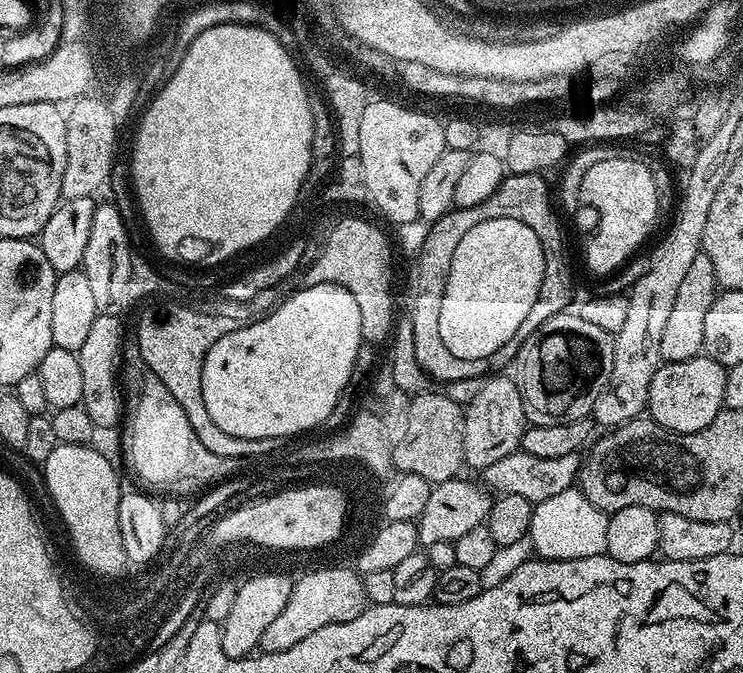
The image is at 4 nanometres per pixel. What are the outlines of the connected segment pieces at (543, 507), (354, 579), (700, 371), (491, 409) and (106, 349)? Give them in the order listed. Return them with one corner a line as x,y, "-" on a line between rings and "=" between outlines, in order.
573,486
546,498
532,510
532,521
527,537
532,540
532,551
541,560
577,560
594,558
606,553
606,526
609,513
604,512
579,487
=
355,567
316,568
305,576
297,575
282,614
278,614
278,618
274,618
274,622
262,633
259,651
290,650
290,646
302,642
302,638
314,634
314,630
322,630
322,626
354,622
354,618
358,618
358,614
362,614
367,607
369,603
364,589
364,578
=
707,354
686,358
686,362
664,362
650,382
647,415
671,432
690,434
710,426
724,408
727,367
=
492,374
483,381
484,385
472,396
464,408
464,462
470,469
483,470
494,466
506,454
520,448
520,439
526,427
522,394
515,379
508,374
=
96,315
93,324
76,353
78,363
82,369
82,398
80,404
90,414
90,422
96,424
97,429
106,430
116,423
121,423
122,413
126,404
122,399
122,359
120,347
124,344
124,323
118,316

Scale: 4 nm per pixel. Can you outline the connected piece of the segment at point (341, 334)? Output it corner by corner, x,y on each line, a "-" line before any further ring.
317,282
309,288
301,288
290,297
281,299
273,307
272,311
265,314
261,320
254,320
252,323
226,334
210,346
210,350
204,359
202,366
202,398
206,402
206,410
210,410
210,418
218,422
226,434
234,434
238,438
247,440
274,439
276,437
299,437
311,428
316,428
320,423
327,421
332,415
334,406
341,403
344,387
351,385
352,372
355,370
355,356
362,345
362,314
358,314
358,302
354,302
354,294
350,290
342,290
337,284
321,284

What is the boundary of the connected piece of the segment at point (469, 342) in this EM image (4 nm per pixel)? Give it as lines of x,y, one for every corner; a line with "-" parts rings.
493,218
481,222
458,244
450,266
449,280
446,282
439,315
439,333
446,347
458,359
484,359
495,354
517,333
518,326
525,320
530,306
538,297
542,284
544,258
542,245
530,226
514,218

